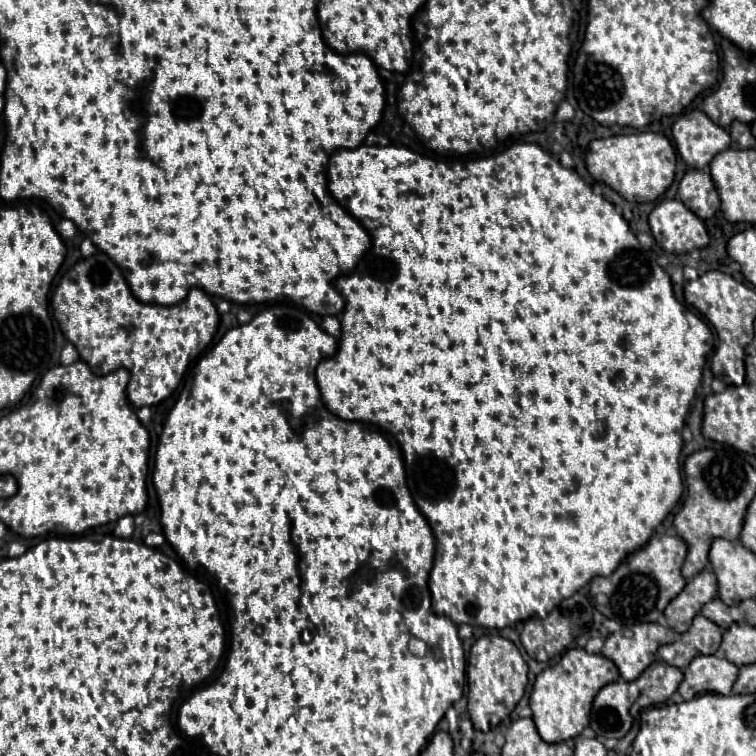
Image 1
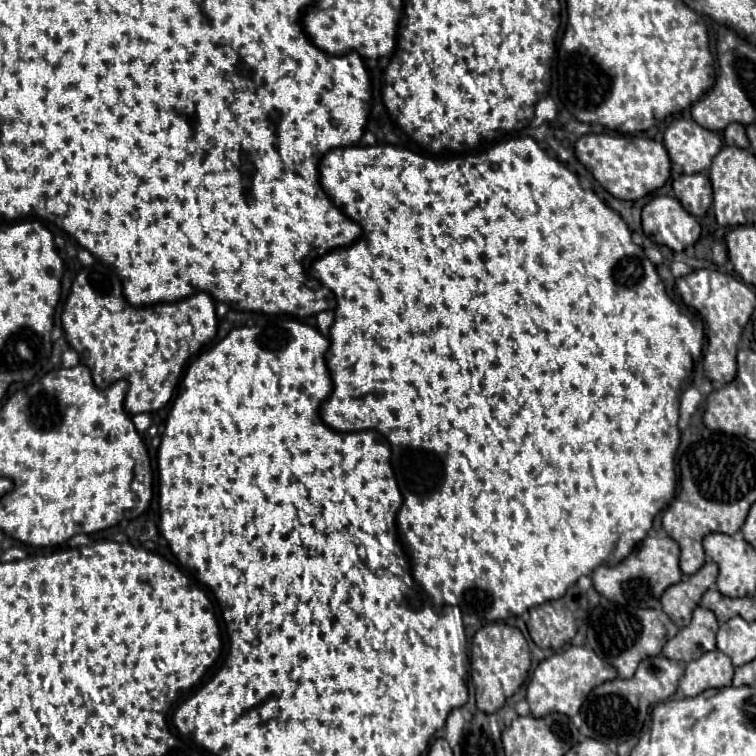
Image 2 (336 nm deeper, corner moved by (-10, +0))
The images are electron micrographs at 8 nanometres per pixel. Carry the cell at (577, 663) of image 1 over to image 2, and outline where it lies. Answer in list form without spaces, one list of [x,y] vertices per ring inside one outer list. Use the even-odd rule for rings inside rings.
[[[570,646],[560,654],[554,654],[538,664],[534,670],[528,688],[526,688],[526,700],[530,704],[530,710],[534,716],[546,716],[550,712],[562,712],[566,716],[576,716],[580,712],[580,706],[584,704],[586,696],[592,688],[598,684],[604,684],[606,680],[614,680],[618,676],[616,668],[604,662],[596,656],[592,648],[586,646]]]

